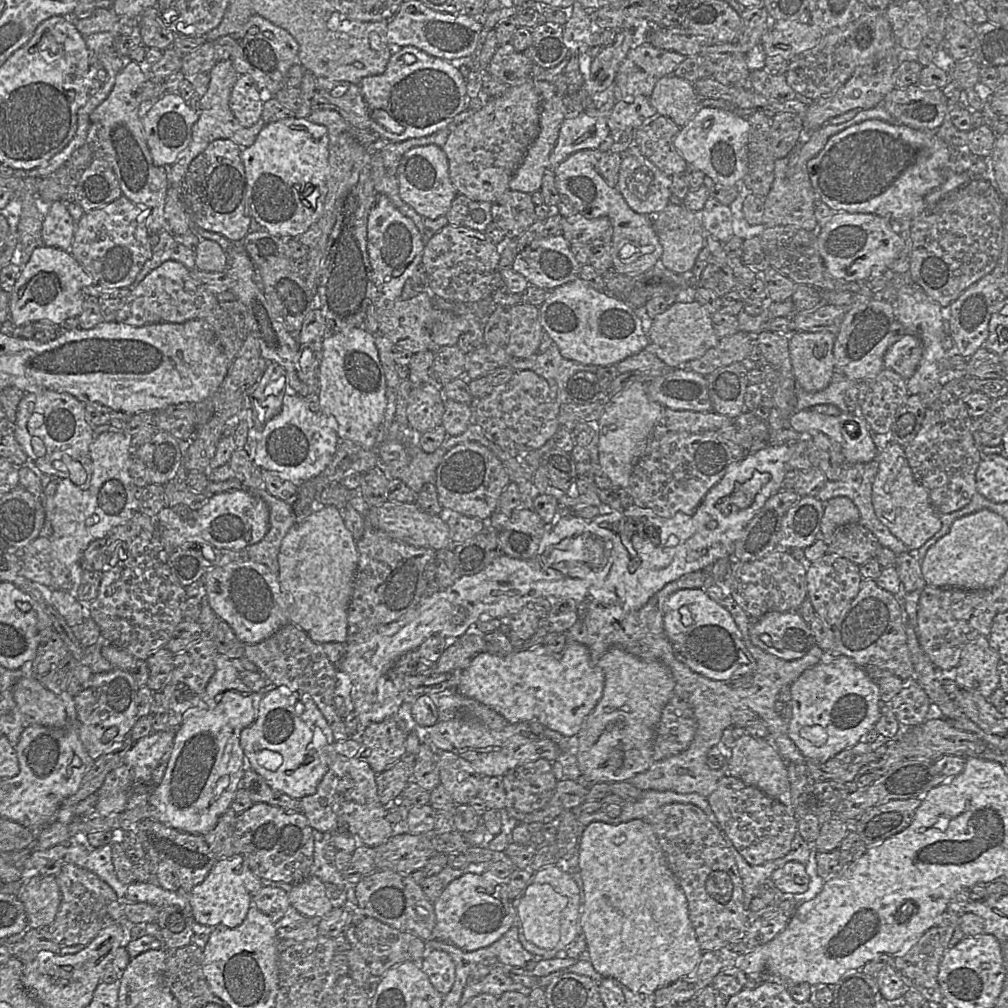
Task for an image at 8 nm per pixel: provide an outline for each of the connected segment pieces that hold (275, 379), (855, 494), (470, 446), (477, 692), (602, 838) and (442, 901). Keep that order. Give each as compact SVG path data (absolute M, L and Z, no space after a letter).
M269 362L251 396L257 429L262 431L265 423L280 413L288 384L285 369L275 362Z
M878 456L867 463L849 463L844 458L844 469L840 478L835 481L827 480L825 485L815 496L818 500L826 502L827 500L844 496L849 498L859 510L859 524L869 529L877 538L882 547L887 547L896 555L910 551L909 548L897 537L895 537L890 530L881 523L877 518L873 504L872 504L872 485L878 472Z
M477 442L454 446L436 469L434 484L443 510L487 521L498 510L501 493L510 483L509 476L495 454Z
M568 641L563 651L557 653L550 651L546 645L533 649L519 648L505 656L481 652L461 670L455 690L492 708L510 723L538 721L545 727L572 738L580 732L583 722L600 700L604 680L603 671L592 661L589 649L581 643Z
M634 819L620 824L601 821L591 822L584 830L579 853L580 873L583 880L585 905L580 925L586 938L589 960L594 969L603 977L613 978L635 993L654 993L678 979L691 974L697 967L703 951L701 950L688 912L688 902L684 891L668 867L662 847L651 827L644 819Z
M466 872L453 880L433 903L436 915L434 939L455 945L465 951L490 946L514 926L516 909L507 897L509 878L499 878L490 872Z

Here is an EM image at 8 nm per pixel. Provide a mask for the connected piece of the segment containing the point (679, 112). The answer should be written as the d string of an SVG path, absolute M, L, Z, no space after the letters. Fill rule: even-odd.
M667 76L656 87L653 108L658 117L681 126L700 111L701 94L688 80Z

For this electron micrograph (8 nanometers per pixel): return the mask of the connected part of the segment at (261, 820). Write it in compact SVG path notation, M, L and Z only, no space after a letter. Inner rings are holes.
M254 803L253 806L238 814L233 827L232 845L235 854L243 856L252 872L260 879L300 884L311 875L314 862L314 829L302 812L287 811L267 803Z

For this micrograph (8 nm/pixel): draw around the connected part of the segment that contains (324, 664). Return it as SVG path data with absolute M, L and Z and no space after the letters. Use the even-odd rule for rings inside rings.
M290 622L281 627L271 637L260 643L245 644L244 656L255 664L268 682L274 686L286 686L292 692L297 692L298 696L301 696L302 694L309 694L329 723L336 741L351 738L346 731L344 720L337 714L334 705L334 696L338 681L337 667L329 660L323 646L312 641L305 631Z

